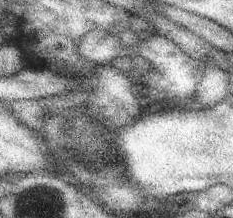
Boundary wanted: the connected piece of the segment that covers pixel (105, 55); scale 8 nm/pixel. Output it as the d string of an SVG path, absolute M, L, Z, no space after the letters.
M95 29L83 36L79 43L79 53L88 61L103 66L122 55L122 47L121 37Z

